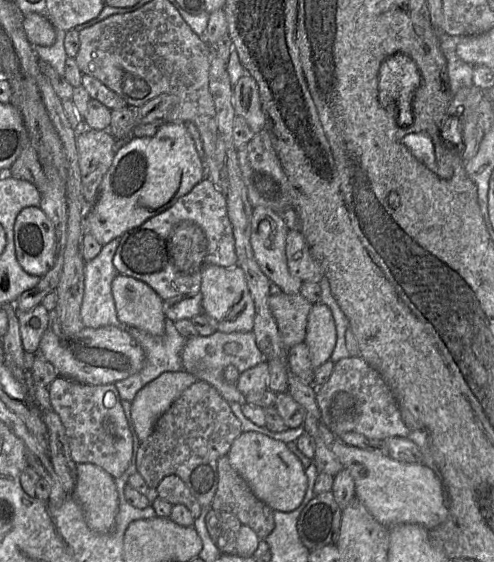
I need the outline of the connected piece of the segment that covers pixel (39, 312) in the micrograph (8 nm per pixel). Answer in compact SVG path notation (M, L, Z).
M42 305L31 311L18 313L20 335L25 352L40 352L40 341L44 332L50 328L51 314Z

